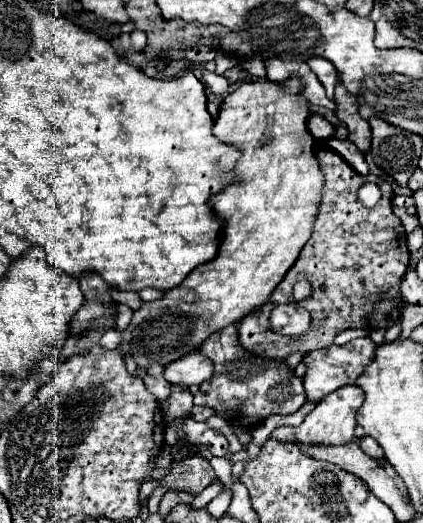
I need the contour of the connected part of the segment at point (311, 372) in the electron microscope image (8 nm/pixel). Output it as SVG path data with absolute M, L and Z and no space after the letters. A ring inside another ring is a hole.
M362 337L362 339L354 339L346 345L330 345L318 351L312 351L306 355L304 363L306 363L306 375L304 375L304 387L306 387L306 395L312 401L320 401L324 399L324 395L336 391L338 387L346 385L346 383L356 383L358 375L364 371L364 367L372 361L376 351L376 345L370 337Z

